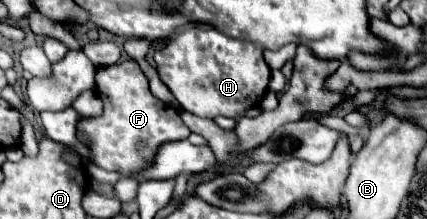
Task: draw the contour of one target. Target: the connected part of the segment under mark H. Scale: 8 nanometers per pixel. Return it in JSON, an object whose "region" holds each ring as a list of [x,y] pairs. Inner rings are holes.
{"region":[[[195,24],[181,28],[155,52],[155,66],[159,78],[173,92],[181,108],[201,118],[227,116],[239,120],[249,108],[261,104],[271,78],[261,48],[247,40],[235,40],[219,30],[205,30]]]}

